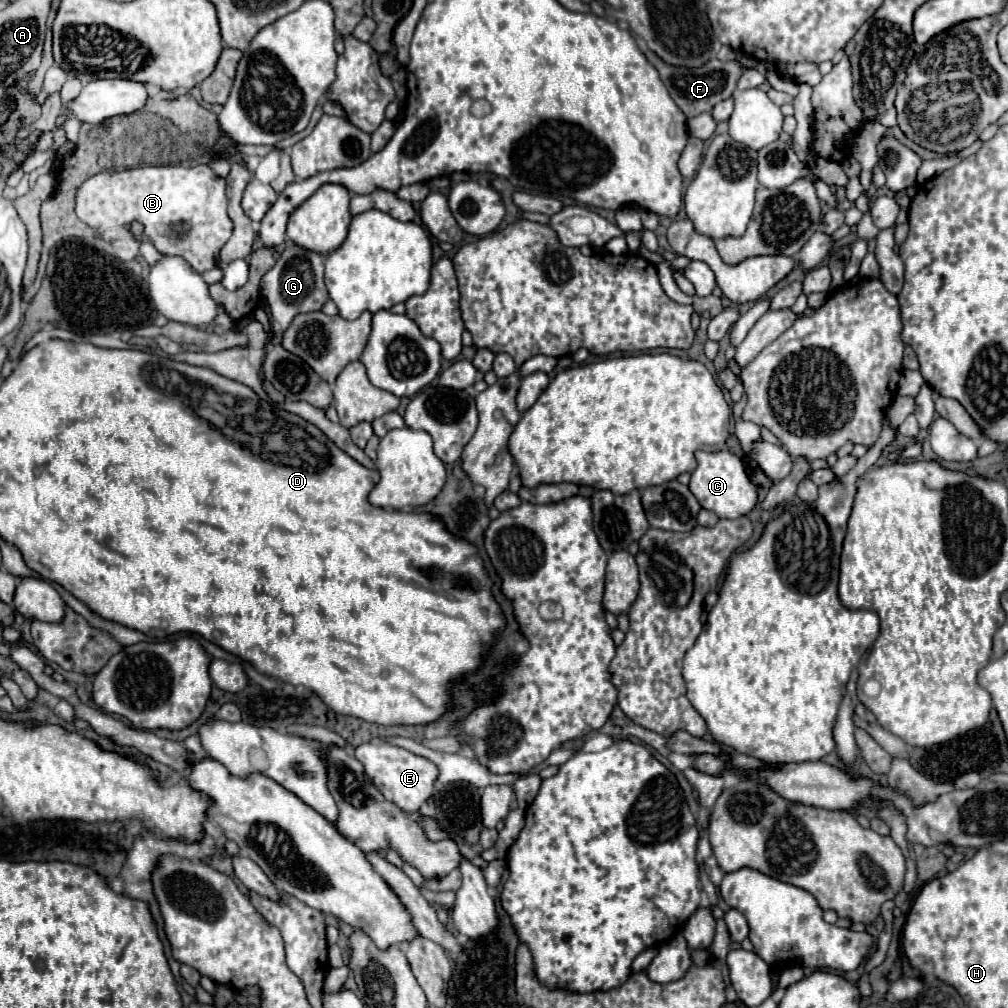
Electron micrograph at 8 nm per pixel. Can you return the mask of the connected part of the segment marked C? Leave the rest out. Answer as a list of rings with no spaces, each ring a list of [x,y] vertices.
[[[697,450],[695,460],[697,468],[691,472],[689,488],[705,510],[715,512],[719,518],[739,518],[753,510],[753,506],[757,504],[757,490],[747,478],[743,462],[735,454],[731,454],[729,450],[719,452]]]

